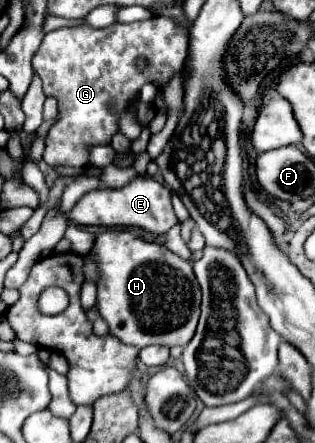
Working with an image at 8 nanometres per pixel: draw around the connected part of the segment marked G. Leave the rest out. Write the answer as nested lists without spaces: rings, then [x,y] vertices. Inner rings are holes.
[[[153,16],[149,20],[133,22],[133,24],[111,24],[107,28],[59,28],[53,30],[55,36],[55,98],[59,100],[61,118],[51,126],[47,134],[47,146],[43,152],[43,160],[49,166],[87,166],[87,150],[95,144],[109,144],[111,136],[117,134],[117,118],[111,114],[111,106],[127,108],[127,102],[139,92],[143,82],[159,82],[163,84],[164,100],[168,109],[167,121],[161,132],[153,134],[147,144],[147,152],[151,160],[155,160],[173,137],[179,116],[183,111],[183,62],[187,56],[187,32],[181,30],[175,22],[165,16]],[[143,58],[145,68],[137,66],[137,60]]]

